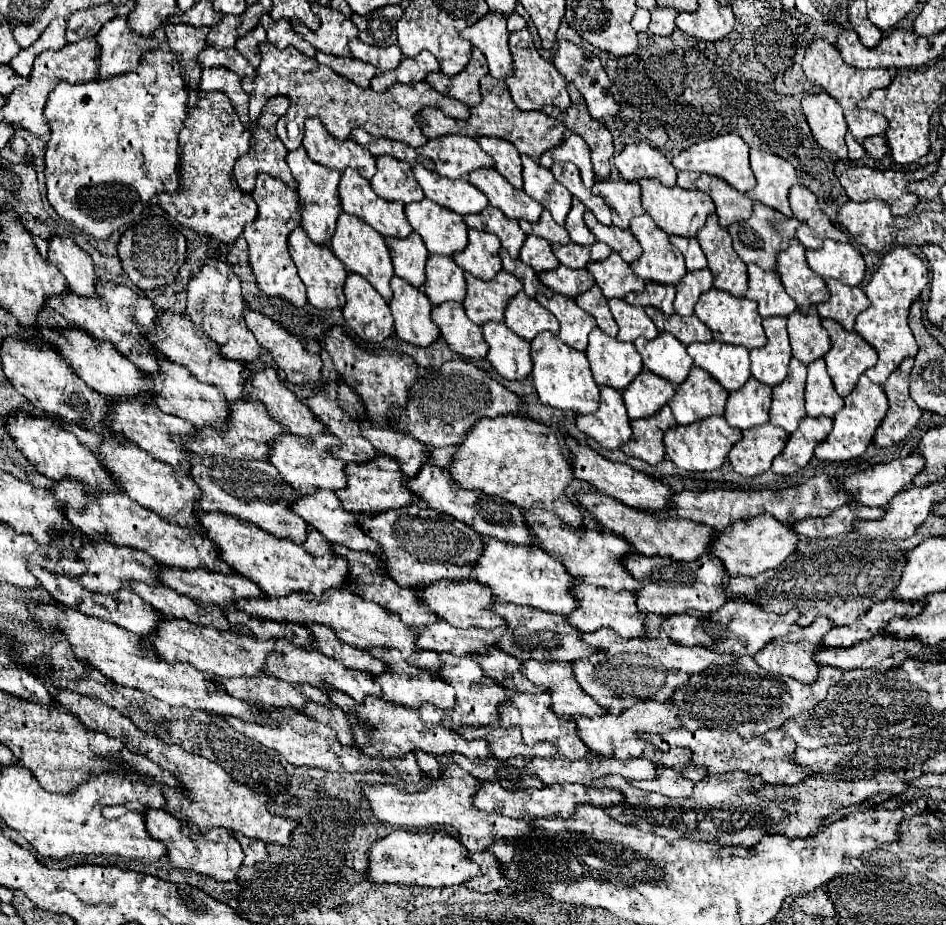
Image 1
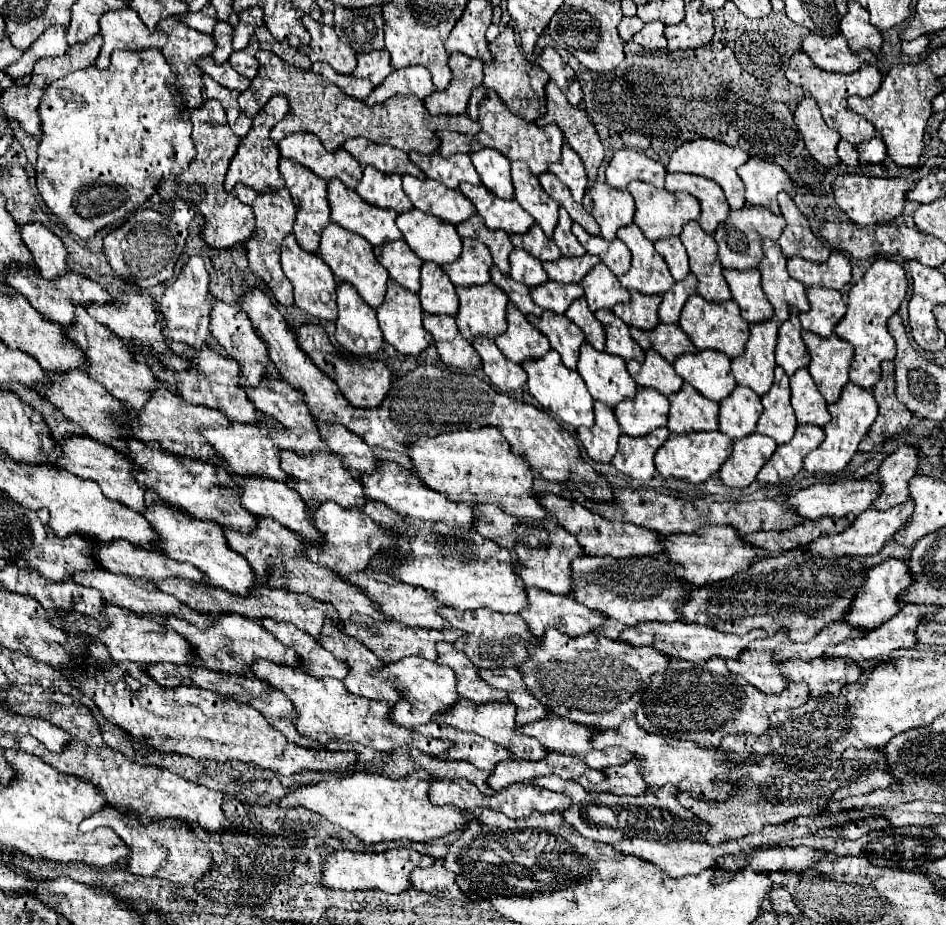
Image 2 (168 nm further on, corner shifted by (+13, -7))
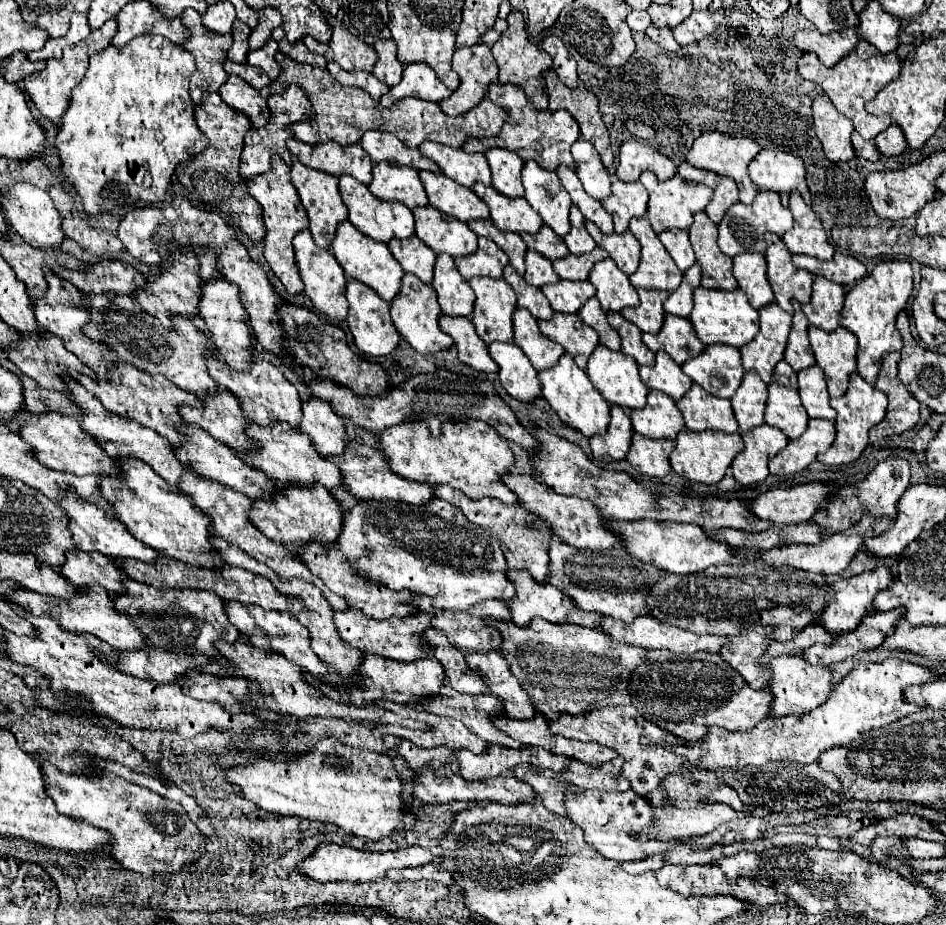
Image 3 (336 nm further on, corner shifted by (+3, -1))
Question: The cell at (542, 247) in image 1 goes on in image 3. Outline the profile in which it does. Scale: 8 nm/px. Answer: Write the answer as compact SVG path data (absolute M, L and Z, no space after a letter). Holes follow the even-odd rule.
M527 251L525 255L525 263L527 263L527 271L525 271L525 281L533 287L543 287L547 283L557 283L559 277L551 267L551 261L547 257L543 257L537 251Z

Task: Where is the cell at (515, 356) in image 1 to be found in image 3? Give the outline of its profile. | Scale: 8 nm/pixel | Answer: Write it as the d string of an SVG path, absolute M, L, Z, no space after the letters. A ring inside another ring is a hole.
M495 341L489 345L489 353L499 365L501 385L511 397L531 403L541 395L537 371L531 369L531 363L523 357L523 351L517 345Z

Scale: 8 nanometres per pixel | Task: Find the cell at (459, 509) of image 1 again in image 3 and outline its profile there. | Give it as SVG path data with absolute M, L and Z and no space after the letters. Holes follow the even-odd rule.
M349 441L347 449L337 455L337 457L329 457L341 471L341 487L345 487L347 491L351 491L357 499L393 499L393 501L405 501L405 503L413 503L413 505L423 505L429 499L433 499L433 489L431 485L423 485L423 483L415 483L415 481L407 481L405 477L393 473L387 467L387 461L383 457L383 453L379 449L361 445L357 441Z

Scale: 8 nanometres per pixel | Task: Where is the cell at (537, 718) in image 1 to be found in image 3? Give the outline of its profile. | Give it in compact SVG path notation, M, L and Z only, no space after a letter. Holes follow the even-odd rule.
M449 685L439 689L439 697L431 697L431 701L423 701L425 711L441 717L451 717L463 721L471 733L487 743L499 743L503 747L519 747L517 741L507 737L493 725L493 717L503 715L501 699L485 693L485 695L461 695Z

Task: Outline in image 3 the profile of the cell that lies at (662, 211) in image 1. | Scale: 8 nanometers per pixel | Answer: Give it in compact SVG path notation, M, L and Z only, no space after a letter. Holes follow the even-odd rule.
M645 171L639 181L645 185L647 193L649 193L649 209L647 209L647 219L651 221L651 227L655 233L661 233L665 229L689 229L693 215L697 211L703 211L707 207L707 203L713 197L713 189L707 185L699 185L699 183L689 183L683 181L683 177L675 175L669 181L659 181L655 177L655 173Z

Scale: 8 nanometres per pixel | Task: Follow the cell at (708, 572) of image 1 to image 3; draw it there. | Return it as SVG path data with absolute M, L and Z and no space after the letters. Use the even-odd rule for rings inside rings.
M553 541L549 547L549 573L543 583L557 587L583 611L597 611L601 615L631 623L635 617L651 613L645 603L643 583L659 571L653 565L647 567L645 563L627 557L625 553L627 551L621 545L597 553L593 549L583 551L561 541Z

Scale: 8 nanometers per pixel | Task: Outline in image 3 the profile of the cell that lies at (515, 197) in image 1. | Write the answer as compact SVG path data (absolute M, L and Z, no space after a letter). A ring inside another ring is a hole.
M475 183L473 187L475 195L483 199L491 211L491 221L501 231L513 231L513 233L535 233L543 227L543 219L531 209L531 205L519 197L509 199L495 191L493 187L485 187L483 183Z

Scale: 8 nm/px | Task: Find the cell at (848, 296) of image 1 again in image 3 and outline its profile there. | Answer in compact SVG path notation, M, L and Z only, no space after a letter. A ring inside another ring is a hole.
M815 277L811 301L803 305L803 313L807 315L811 325L823 331L833 331L835 327L839 327L843 301L845 301L845 291L839 283L833 283L825 277Z

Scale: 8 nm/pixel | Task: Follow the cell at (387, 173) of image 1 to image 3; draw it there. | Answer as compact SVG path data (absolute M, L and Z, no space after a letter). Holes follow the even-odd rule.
M377 163L373 167L369 191L381 201L397 201L409 209L425 207L429 203L423 183L419 181L419 171L407 165Z

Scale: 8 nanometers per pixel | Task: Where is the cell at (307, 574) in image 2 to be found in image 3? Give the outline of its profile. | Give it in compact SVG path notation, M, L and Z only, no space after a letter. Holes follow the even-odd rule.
M187 471L183 473L183 481L179 481L179 491L185 493L187 497L191 497L191 501L195 501L195 505L211 519L211 535L215 537L221 537L225 541L231 541L233 545L241 547L247 555L251 555L253 559L257 559L259 563L265 563L269 565L279 577L283 579L289 579L289 577L301 577L309 583L313 583L315 587L319 587L323 591L323 595L327 597L329 605L339 611L339 609L349 609L347 603L343 599L339 599L339 595L331 593L315 575L311 575L311 571L299 561L299 557L295 553L291 553L291 549L287 549L285 545L279 545L267 537L263 537L263 533L259 533L259 529L255 529L255 525L249 521L249 511L251 511L251 505L253 501L243 495L243 493L237 493L233 489L227 489L225 485L219 485L217 481L211 481L211 479L205 479L205 477L199 477L197 473L193 471Z

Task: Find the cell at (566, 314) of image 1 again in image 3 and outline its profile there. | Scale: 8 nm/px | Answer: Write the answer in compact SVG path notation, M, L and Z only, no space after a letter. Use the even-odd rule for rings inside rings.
M555 313L549 321L539 321L539 329L545 337L563 345L563 349L575 359L577 367L585 369L587 359L599 345L597 333L581 321L579 315Z

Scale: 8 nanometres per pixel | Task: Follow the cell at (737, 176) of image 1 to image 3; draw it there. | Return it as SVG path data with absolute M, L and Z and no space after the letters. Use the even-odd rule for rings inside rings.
M703 133L699 139L695 139L691 151L687 153L687 163L691 163L693 167L699 167L699 169L707 169L707 171L713 171L713 173L719 173L719 175L727 175L727 177L733 177L737 187L739 187L739 197L741 197L741 203L749 205L755 195L757 195L757 187L751 183L749 179L749 173L747 173L747 165L751 163L751 159L761 151L761 147L753 141L753 139L747 139L747 137L729 137L725 133Z

